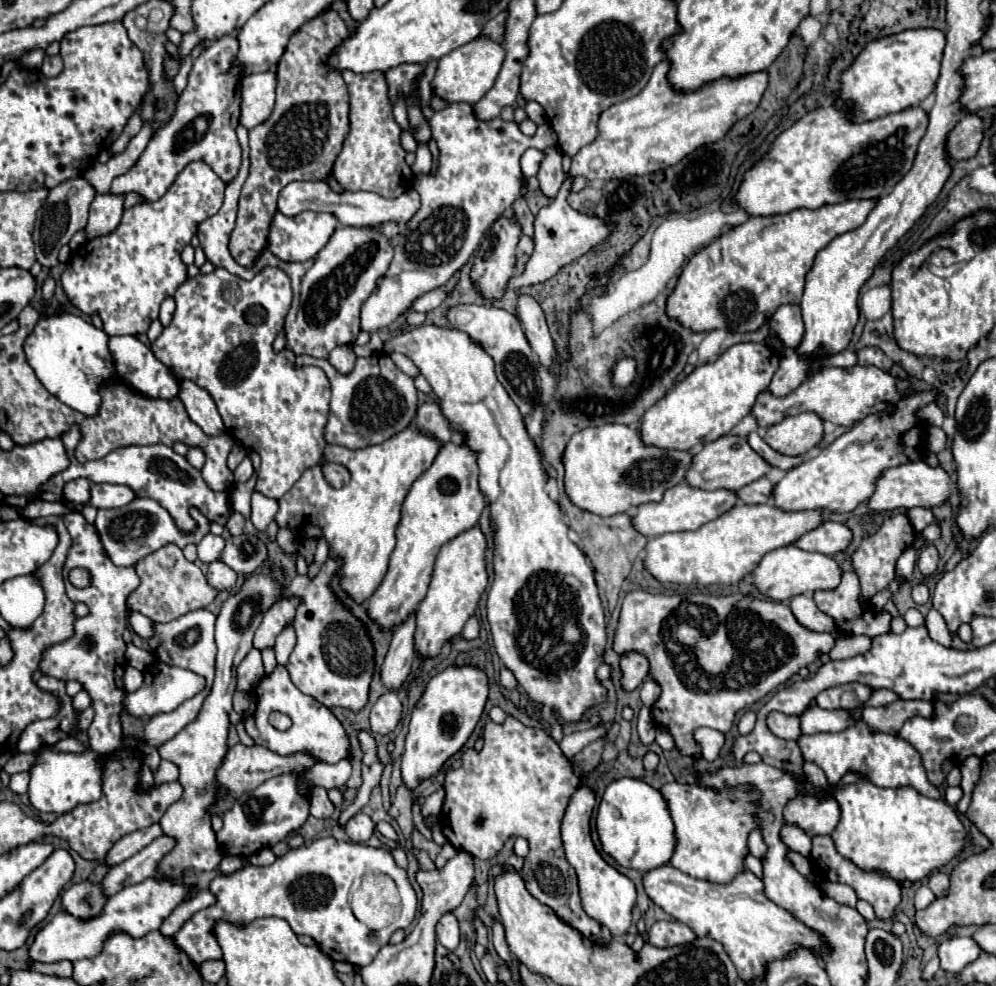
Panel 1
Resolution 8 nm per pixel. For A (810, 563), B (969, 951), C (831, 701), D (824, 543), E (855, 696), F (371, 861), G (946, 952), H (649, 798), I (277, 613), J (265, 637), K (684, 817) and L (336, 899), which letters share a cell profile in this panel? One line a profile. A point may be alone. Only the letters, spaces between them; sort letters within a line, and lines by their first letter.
A
B G
C E
D
F L
H
I J
K

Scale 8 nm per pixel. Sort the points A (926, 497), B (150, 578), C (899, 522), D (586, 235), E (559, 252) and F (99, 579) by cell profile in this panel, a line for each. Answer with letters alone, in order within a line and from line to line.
A
B
C
D E
F

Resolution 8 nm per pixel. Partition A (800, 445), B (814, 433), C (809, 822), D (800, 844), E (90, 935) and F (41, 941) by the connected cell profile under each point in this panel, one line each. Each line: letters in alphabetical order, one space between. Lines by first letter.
A B
C
D
E F

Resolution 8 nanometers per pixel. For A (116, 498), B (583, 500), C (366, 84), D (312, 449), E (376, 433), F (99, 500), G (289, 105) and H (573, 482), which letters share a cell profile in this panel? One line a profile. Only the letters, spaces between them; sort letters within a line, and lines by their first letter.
A F
B H
C
D
E
G

